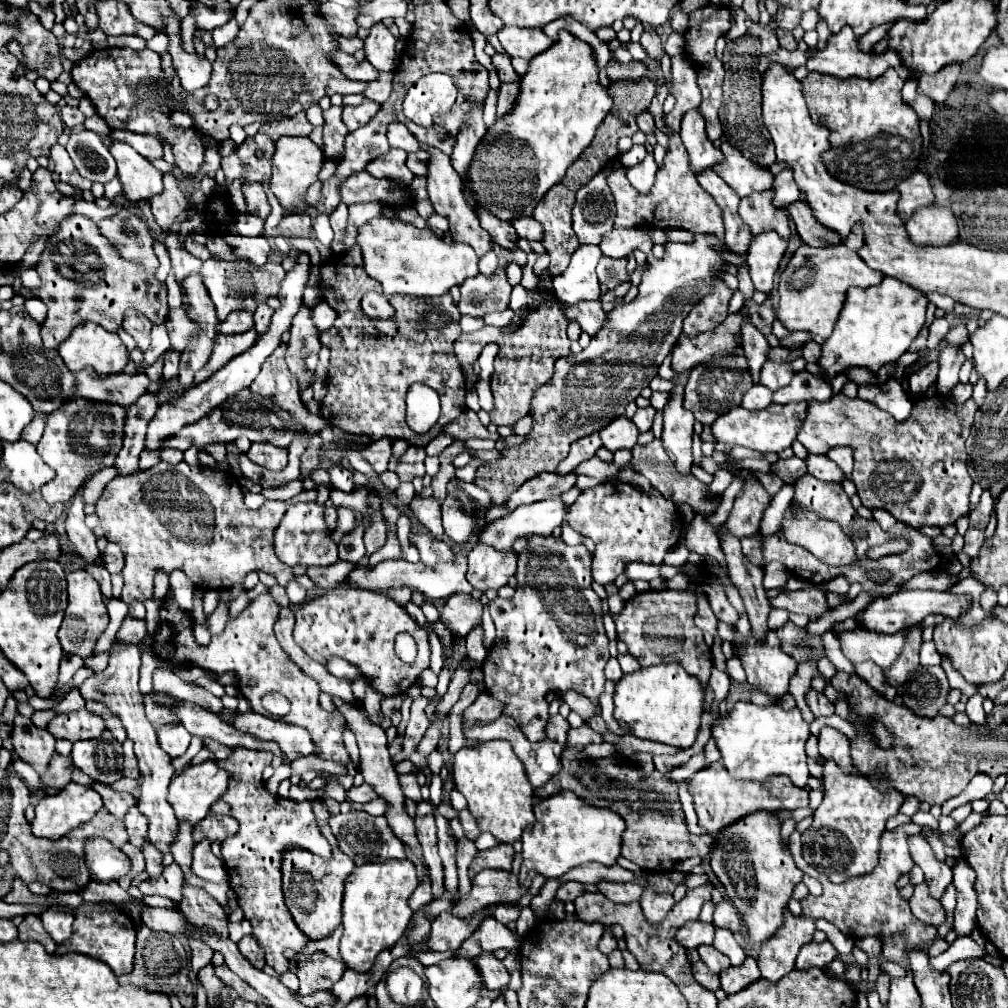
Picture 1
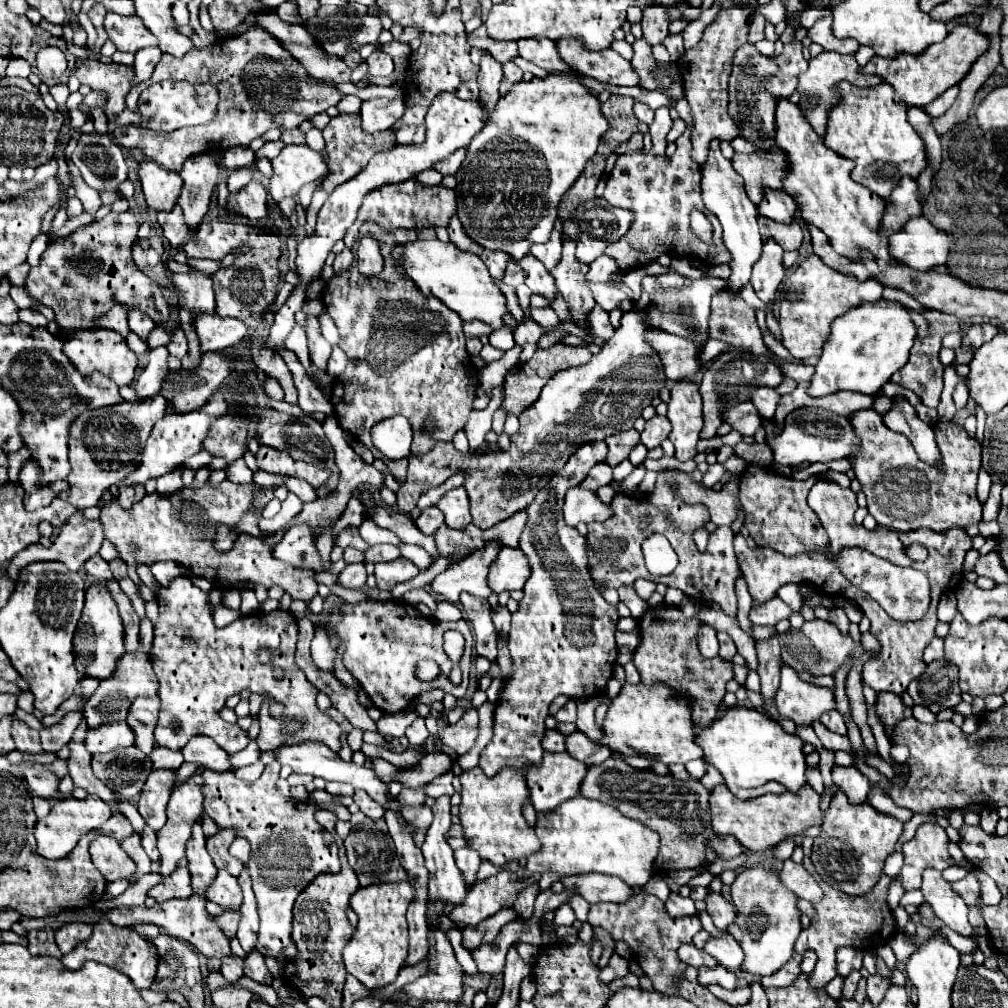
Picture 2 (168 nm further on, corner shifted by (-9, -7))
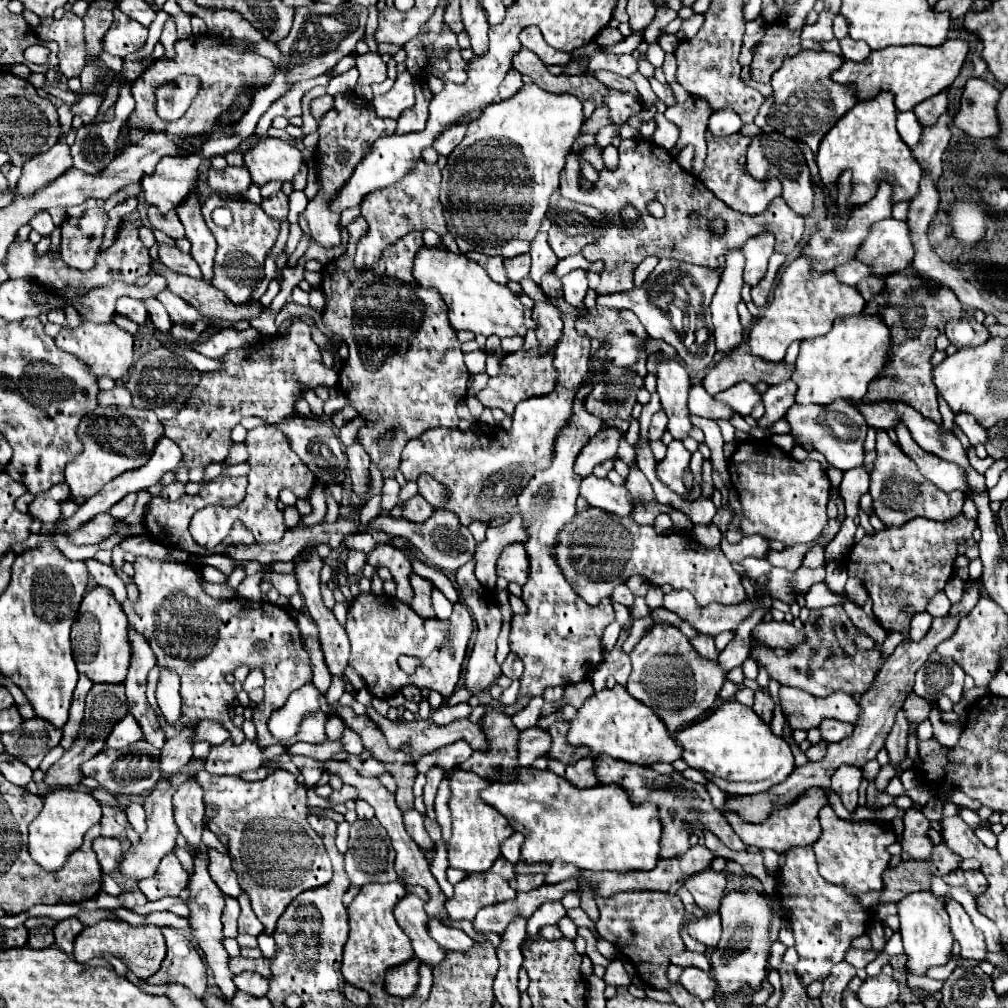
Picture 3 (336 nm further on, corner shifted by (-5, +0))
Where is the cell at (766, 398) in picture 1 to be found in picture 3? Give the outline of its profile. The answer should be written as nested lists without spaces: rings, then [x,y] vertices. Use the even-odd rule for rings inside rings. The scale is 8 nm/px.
[[[693,386],[689,392],[689,412],[711,418],[711,420],[731,420],[735,410],[719,400],[715,400],[703,386]]]

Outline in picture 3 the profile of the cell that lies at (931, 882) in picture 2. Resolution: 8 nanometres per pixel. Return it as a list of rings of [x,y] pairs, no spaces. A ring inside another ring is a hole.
[[[941,896],[941,898],[945,900],[945,910],[951,918],[951,934],[961,944],[961,956],[983,960],[987,952],[983,934],[971,924],[969,914],[963,910],[963,906],[957,900],[947,896]]]

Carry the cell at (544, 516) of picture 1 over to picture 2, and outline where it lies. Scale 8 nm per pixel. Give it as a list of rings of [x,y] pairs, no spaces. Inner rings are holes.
[[[573,487],[567,491],[563,517],[567,525],[575,527],[579,521],[593,523],[593,521],[607,521],[611,517],[611,505],[603,503],[595,491],[587,491],[583,487]]]

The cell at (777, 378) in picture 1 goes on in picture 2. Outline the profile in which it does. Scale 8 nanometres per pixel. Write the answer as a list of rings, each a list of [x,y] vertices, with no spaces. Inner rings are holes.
[[[759,387],[753,391],[749,401],[755,405],[761,419],[771,419],[775,413],[775,407],[779,403],[779,395],[771,387]]]

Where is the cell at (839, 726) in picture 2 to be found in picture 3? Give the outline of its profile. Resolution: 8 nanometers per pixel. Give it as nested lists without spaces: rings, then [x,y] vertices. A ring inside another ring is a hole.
[[[823,720],[819,726],[821,736],[827,742],[841,742],[843,738],[847,738],[851,734],[851,728],[853,728],[853,724],[845,724],[839,720]]]

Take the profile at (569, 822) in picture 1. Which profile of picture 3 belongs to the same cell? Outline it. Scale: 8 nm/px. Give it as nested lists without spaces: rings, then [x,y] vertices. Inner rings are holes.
[[[521,768],[519,780],[513,784],[493,782],[487,790],[481,792],[481,798],[503,812],[509,824],[525,834],[525,842],[521,846],[521,856],[525,864],[535,862],[553,862],[561,858],[563,862],[571,862],[583,870],[611,870],[611,872],[647,872],[655,868],[659,858],[659,836],[661,822],[655,804],[641,802],[633,804],[627,792],[615,784],[599,784],[593,788],[575,788],[561,776],[549,770],[537,768]]]

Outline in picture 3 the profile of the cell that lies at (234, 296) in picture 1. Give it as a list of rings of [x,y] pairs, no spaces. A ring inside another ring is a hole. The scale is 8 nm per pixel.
[[[211,194],[209,200],[203,202],[203,218],[205,222],[211,220],[211,212],[219,206],[225,206],[233,212],[233,224],[229,228],[221,228],[217,224],[207,224],[217,240],[217,256],[215,256],[215,276],[213,284],[217,290],[221,290],[227,300],[235,306],[243,306],[251,300],[251,294],[257,290],[257,284],[263,280],[263,262],[269,248],[275,244],[279,236],[281,222],[273,216],[269,216],[259,204],[247,202],[247,200],[223,200],[217,194]]]

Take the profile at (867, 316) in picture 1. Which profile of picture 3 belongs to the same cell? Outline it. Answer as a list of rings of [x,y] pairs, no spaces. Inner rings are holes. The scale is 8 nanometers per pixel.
[[[861,312],[835,320],[833,328],[825,336],[801,342],[801,352],[791,376],[791,380],[797,384],[795,400],[799,404],[829,404],[837,398],[861,400],[869,382],[879,378],[881,368],[887,364],[891,346],[891,328],[885,324],[881,314]]]

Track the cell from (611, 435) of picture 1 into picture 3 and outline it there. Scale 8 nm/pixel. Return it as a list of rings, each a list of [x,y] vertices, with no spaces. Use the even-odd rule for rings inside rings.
[[[603,428],[599,436],[595,436],[595,440],[591,440],[591,444],[587,444],[587,448],[583,448],[583,452],[579,454],[579,460],[575,462],[575,472],[585,478],[593,472],[597,464],[615,458],[621,436],[623,432],[619,428]]]

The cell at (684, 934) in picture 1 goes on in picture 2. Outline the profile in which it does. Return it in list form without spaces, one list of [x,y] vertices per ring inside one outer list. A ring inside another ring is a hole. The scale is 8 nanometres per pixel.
[[[687,943],[687,945],[679,947],[679,959],[681,959],[685,965],[691,965],[691,967],[695,967],[695,969],[699,969],[699,967],[709,967],[709,969],[713,969],[713,967],[717,967],[717,959],[713,959],[713,957],[707,955],[705,951],[693,947],[693,943]]]

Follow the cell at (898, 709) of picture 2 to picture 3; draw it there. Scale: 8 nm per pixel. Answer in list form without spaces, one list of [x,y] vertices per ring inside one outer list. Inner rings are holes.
[[[901,708],[897,712],[895,726],[891,728],[891,732],[887,736],[887,742],[885,742],[885,750],[889,752],[889,758],[891,758],[893,766],[897,766],[907,754],[907,730],[909,730],[909,722],[907,722],[905,710]]]

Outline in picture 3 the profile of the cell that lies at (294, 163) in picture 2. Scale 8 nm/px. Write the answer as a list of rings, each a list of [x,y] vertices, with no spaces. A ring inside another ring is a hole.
[[[265,138],[245,152],[245,166],[253,178],[253,184],[263,186],[273,180],[291,182],[305,166],[305,158],[303,152],[289,142]]]

